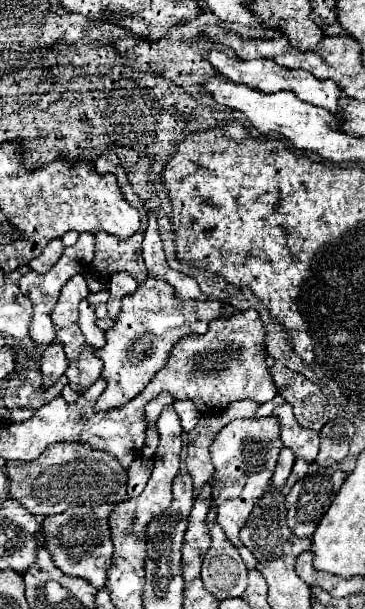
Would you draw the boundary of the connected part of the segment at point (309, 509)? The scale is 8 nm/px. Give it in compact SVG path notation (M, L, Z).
M312 463L308 473L300 481L294 483L294 487L290 489L286 497L286 509L288 509L288 527L294 531L296 537L310 537L314 533L320 517L328 511L344 479L346 479L346 473L340 471L338 467L320 467Z

